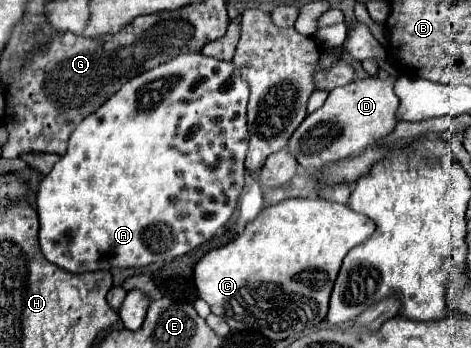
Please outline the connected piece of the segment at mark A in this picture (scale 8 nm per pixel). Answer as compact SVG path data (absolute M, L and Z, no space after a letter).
M183 53L173 57L171 61L145 71L131 81L123 83L123 87L109 97L95 113L83 119L69 137L67 153L55 163L49 175L39 185L37 193L37 213L39 213L39 243L41 251L53 265L69 271L69 273L85 273L85 271L109 271L113 267L143 267L159 261L173 261L181 257L201 243L209 241L217 229L221 229L235 211L237 199L245 187L245 153L249 143L247 129L247 99L249 85L241 77L239 69L231 61L221 61L207 57L203 53Z

